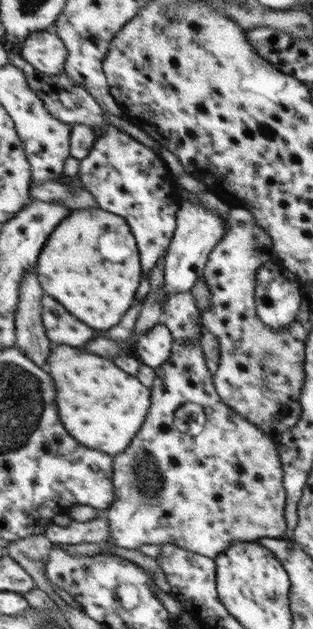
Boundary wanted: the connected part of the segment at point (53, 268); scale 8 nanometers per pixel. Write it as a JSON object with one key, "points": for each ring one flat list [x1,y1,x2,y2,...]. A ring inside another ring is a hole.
{"points":[[98,206,72,210,70,215,60,229,54,229,52,241,48,241,44,257,40,257,38,279,41,288,62,305,68,305,68,309,72,309,80,321,92,325,92,329,110,329,118,325,132,307,142,279,135,234,125,218]]}

